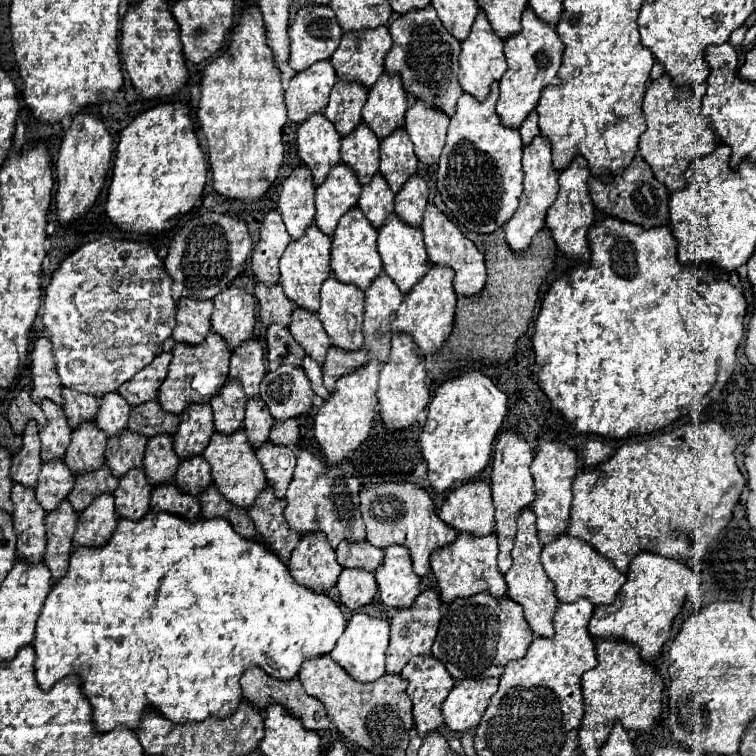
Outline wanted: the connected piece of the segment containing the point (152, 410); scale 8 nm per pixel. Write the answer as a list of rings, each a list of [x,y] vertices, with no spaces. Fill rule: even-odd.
[[[145,402],[135,406],[129,416],[129,430],[143,434],[145,438],[153,438],[157,434],[175,434],[179,426],[179,416],[167,414],[161,410],[159,402]]]

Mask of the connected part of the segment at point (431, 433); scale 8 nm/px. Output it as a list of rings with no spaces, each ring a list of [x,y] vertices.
[[[467,372],[455,380],[443,382],[431,404],[427,422],[419,436],[423,460],[427,462],[427,480],[437,494],[449,492],[459,484],[477,478],[489,464],[493,440],[503,426],[507,396],[481,372]]]

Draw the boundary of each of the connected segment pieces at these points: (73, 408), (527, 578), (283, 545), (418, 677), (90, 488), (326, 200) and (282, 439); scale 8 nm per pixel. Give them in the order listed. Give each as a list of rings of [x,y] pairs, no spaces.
[[[63,388],[63,398],[65,398],[63,410],[65,410],[71,430],[79,428],[79,424],[83,424],[83,422],[95,420],[97,412],[99,412],[99,400],[95,400],[89,394],[71,390],[71,388]]]
[[[523,510],[523,514],[517,520],[517,536],[515,536],[515,548],[513,548],[513,566],[505,574],[507,582],[507,596],[515,600],[517,604],[523,606],[525,610],[525,620],[529,622],[531,630],[537,636],[551,638],[553,636],[553,616],[557,612],[557,596],[555,596],[555,586],[551,584],[549,576],[545,574],[539,554],[541,554],[541,544],[537,540],[535,532],[535,514],[531,510]]]
[[[267,486],[257,496],[255,504],[249,508],[249,516],[255,524],[259,540],[267,544],[267,548],[271,548],[273,554],[277,554],[281,560],[287,562],[301,536],[289,528],[283,510],[285,510],[285,500],[275,498],[273,488]]]
[[[415,656],[405,670],[401,672],[401,678],[409,682],[407,686],[407,694],[413,702],[413,720],[415,720],[415,728],[419,734],[429,734],[439,730],[439,726],[443,726],[443,716],[441,716],[441,704],[443,700],[449,696],[451,688],[453,688],[453,678],[449,676],[449,672],[445,670],[445,666],[433,658],[433,656]]]
[[[103,466],[85,476],[77,476],[75,488],[67,500],[71,502],[75,512],[83,512],[91,504],[91,500],[95,500],[105,492],[113,494],[115,488],[117,488],[117,478],[111,474],[109,466]]]
[[[345,164],[333,166],[327,180],[317,188],[317,196],[315,196],[317,228],[323,234],[333,236],[339,218],[345,212],[349,212],[349,208],[357,206],[359,194],[361,194],[361,184],[355,172]]]
[[[291,418],[291,420],[285,420],[285,422],[277,422],[273,426],[269,442],[293,446],[293,442],[297,442],[297,438],[299,438],[299,424],[297,424],[297,418]]]

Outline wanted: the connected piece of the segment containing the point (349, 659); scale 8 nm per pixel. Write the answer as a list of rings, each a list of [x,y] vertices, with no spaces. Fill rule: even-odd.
[[[355,612],[339,638],[335,650],[331,652],[331,658],[345,670],[353,680],[357,682],[373,682],[379,680],[385,674],[385,652],[389,646],[389,624],[387,620]]]

